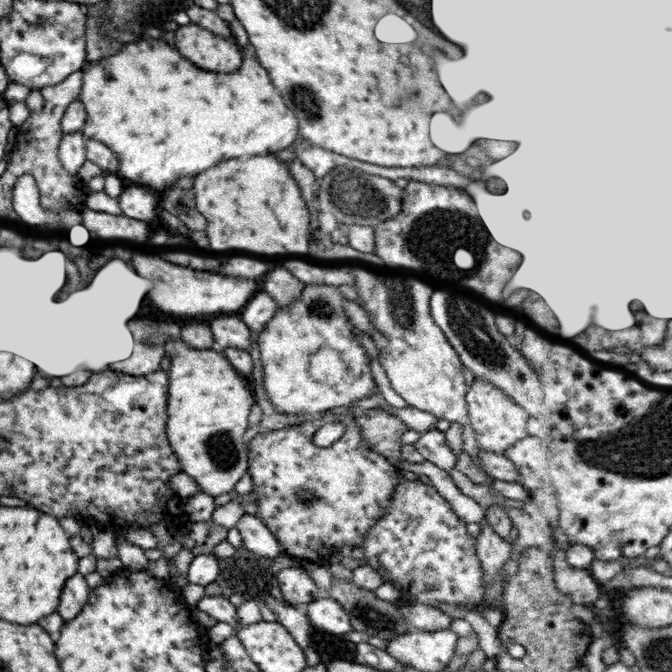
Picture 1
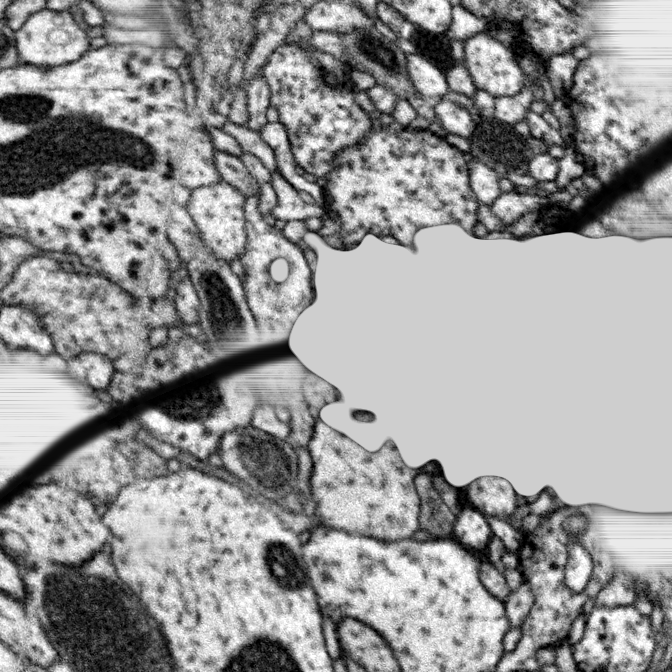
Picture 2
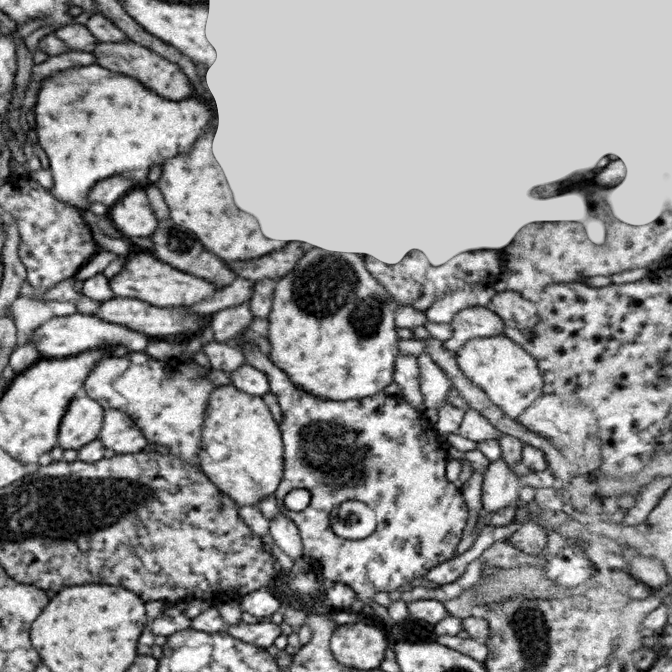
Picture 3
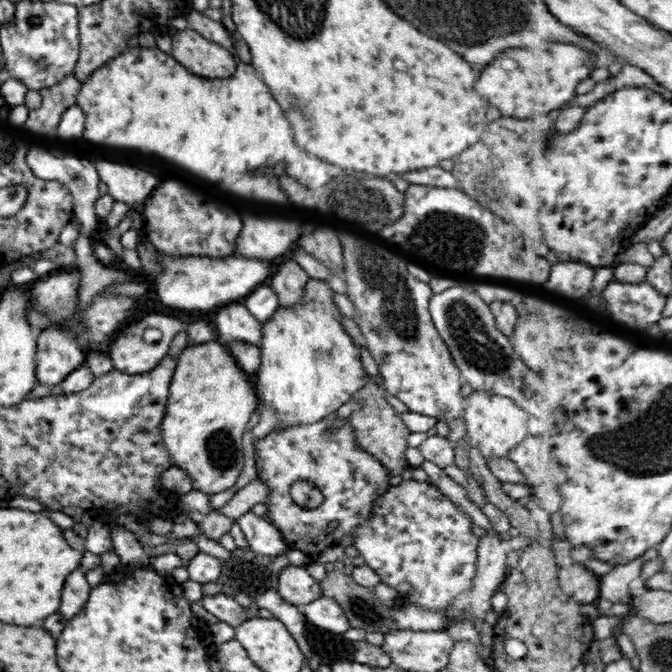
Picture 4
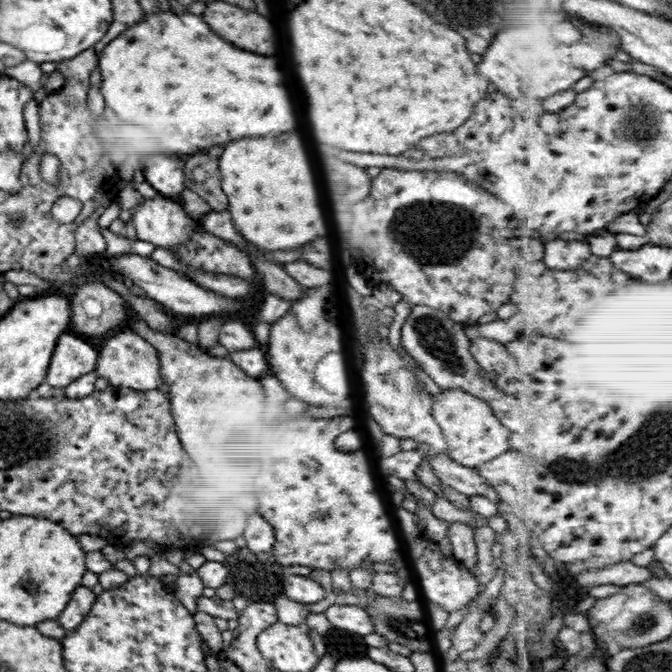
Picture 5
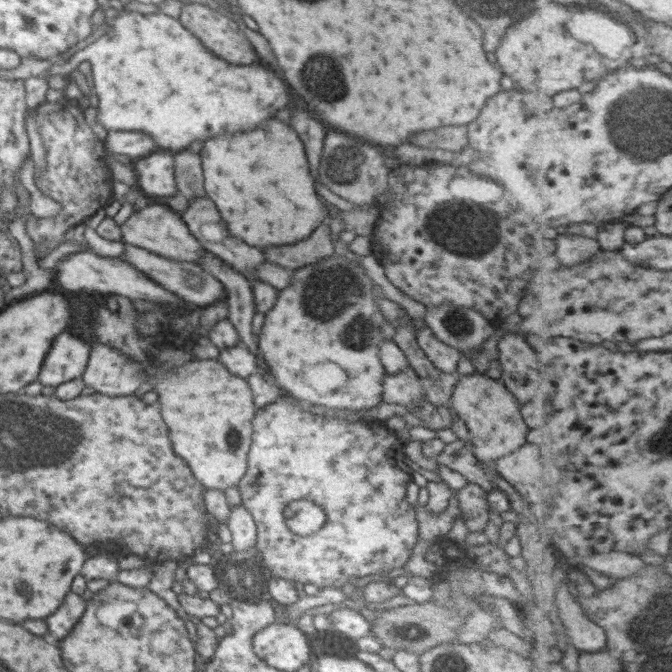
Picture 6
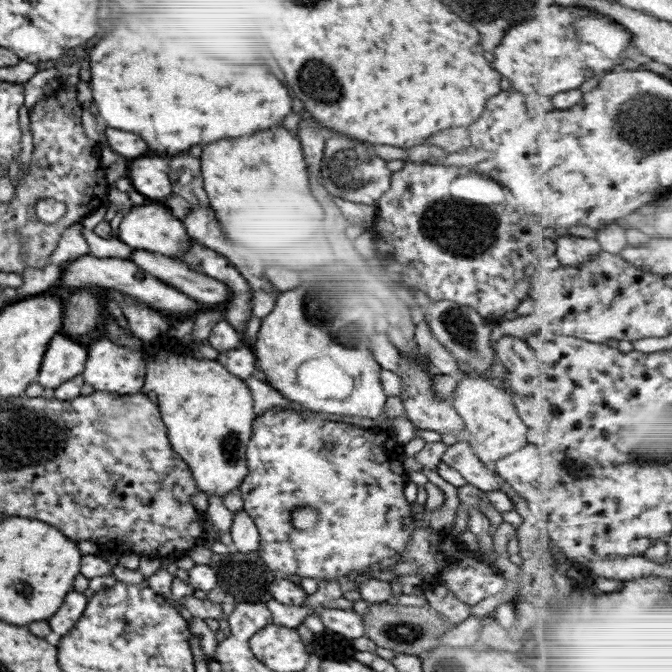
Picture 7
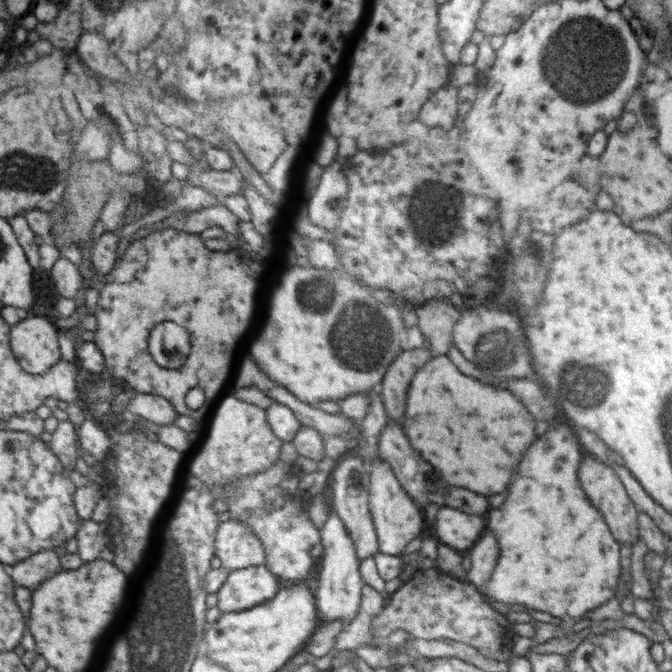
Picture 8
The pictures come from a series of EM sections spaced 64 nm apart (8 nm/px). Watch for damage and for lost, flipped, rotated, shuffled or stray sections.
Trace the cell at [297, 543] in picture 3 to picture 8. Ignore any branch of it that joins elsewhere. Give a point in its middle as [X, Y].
[154, 408]

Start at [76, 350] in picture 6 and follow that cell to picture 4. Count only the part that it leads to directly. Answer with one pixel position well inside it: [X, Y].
[57, 354]

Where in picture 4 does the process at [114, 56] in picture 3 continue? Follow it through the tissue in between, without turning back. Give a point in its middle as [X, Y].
[212, 61]

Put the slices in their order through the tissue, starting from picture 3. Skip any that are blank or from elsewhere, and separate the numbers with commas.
3, 8, 6, 7, 5, 2, 1, 4

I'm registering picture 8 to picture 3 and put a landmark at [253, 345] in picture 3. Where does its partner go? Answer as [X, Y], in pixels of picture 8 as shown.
[320, 414]

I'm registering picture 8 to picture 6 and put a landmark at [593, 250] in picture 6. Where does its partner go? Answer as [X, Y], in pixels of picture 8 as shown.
[444, 89]

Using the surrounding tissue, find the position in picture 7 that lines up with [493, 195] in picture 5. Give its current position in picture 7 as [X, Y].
[509, 191]

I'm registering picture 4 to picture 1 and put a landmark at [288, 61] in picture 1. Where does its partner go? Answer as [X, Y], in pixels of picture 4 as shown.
[285, 67]

